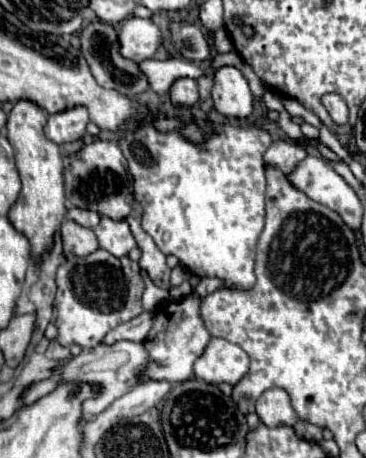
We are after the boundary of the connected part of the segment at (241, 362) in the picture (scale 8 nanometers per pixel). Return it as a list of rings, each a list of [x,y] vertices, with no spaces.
[[[213,337],[205,353],[195,361],[193,369],[195,375],[205,383],[235,385],[247,375],[249,357],[239,345]]]

